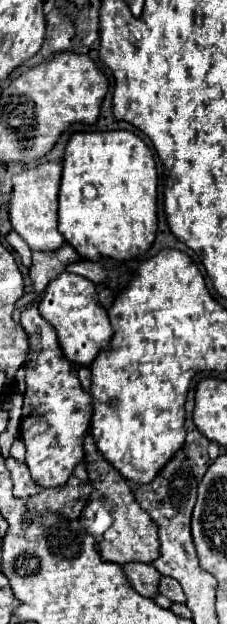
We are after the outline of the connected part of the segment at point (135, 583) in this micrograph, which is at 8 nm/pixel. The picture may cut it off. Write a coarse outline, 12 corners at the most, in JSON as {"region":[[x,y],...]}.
{"region":[[124,564],[130,586],[150,598],[158,592],[160,572],[152,564]]}

